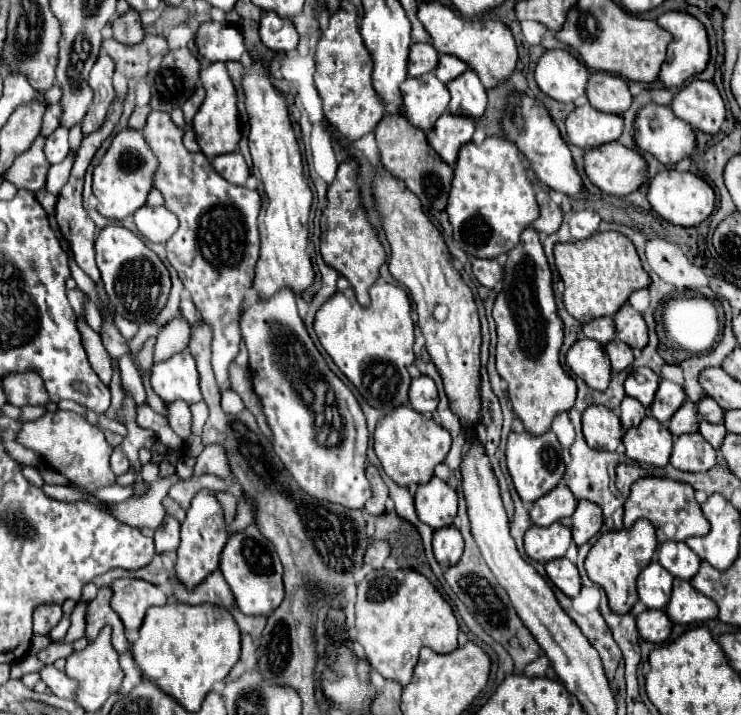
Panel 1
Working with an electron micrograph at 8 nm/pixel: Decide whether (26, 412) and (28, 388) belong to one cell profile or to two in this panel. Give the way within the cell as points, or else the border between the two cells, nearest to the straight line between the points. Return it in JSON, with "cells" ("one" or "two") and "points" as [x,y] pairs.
{"cells":"two","points":[[20,407],[27,405],[42,405],[44,407]]}

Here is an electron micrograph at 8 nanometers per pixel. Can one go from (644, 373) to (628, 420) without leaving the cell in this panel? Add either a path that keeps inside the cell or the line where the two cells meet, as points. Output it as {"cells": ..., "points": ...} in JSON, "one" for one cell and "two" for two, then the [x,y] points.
{"cells":"two","points":[[625,395],[637,398],[648,409]]}

